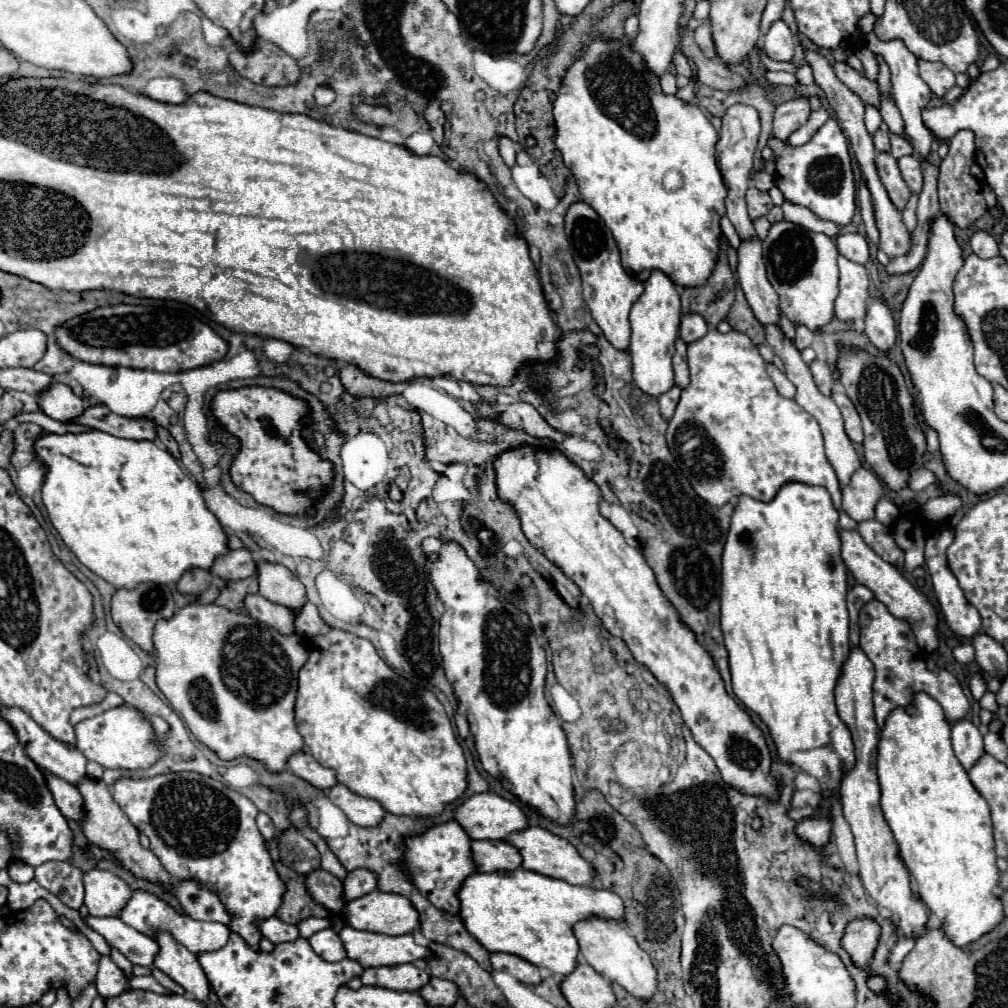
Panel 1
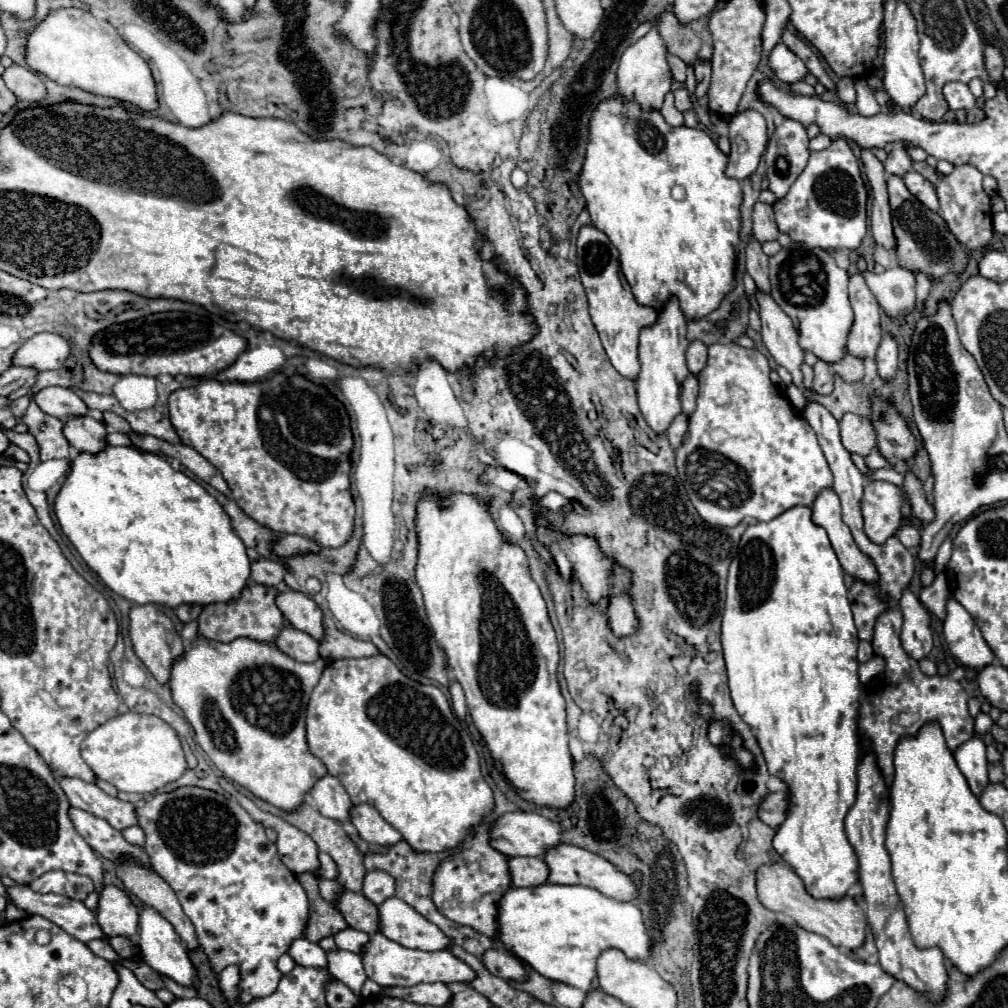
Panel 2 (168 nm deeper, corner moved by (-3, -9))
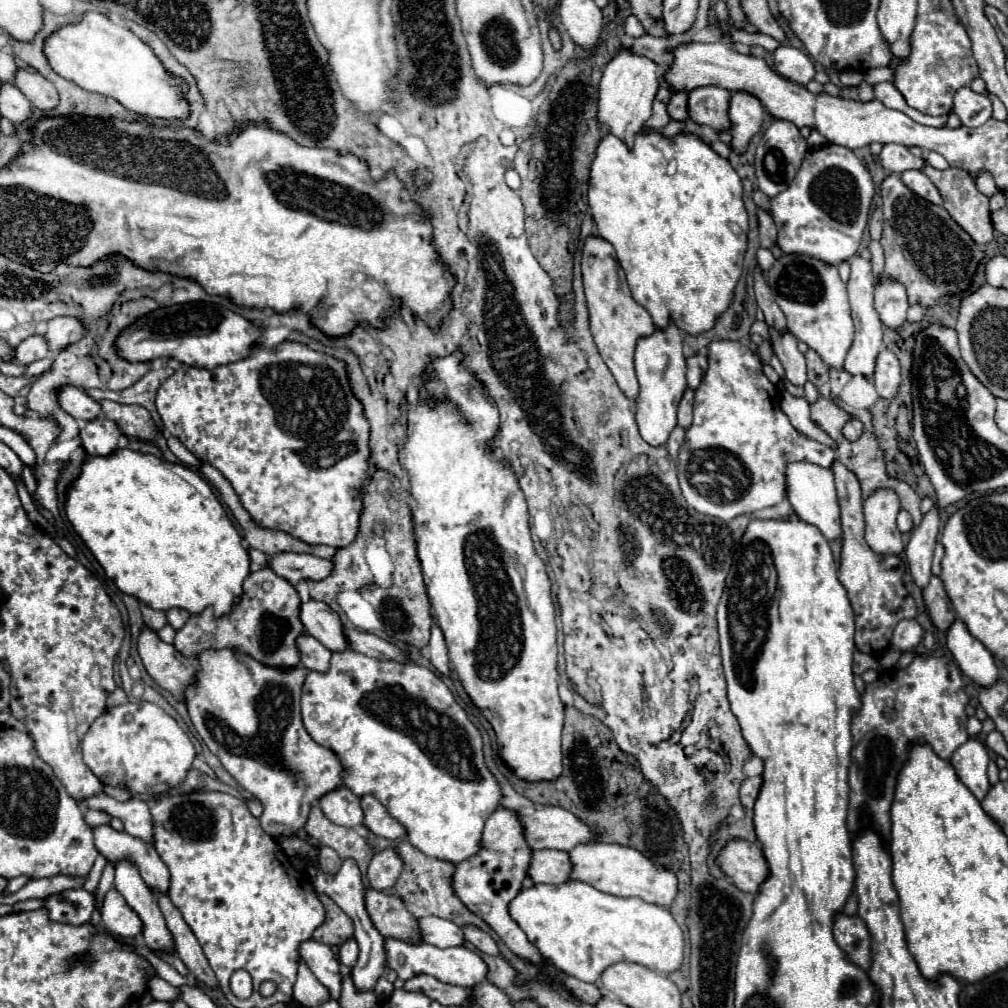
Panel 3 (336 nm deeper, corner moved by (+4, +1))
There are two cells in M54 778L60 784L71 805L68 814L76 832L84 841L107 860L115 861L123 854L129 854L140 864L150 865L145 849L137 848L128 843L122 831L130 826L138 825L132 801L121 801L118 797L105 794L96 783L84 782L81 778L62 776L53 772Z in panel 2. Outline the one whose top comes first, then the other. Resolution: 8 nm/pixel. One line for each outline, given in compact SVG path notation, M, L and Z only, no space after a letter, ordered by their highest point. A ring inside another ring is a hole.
M53 772L53 776L71 807L80 808L107 820L116 830L124 831L125 828L138 825L132 801L123 802L118 797L105 794L96 783L84 782L81 778L62 776L56 772Z
M74 807L68 809L68 814L76 832L95 850L97 855L115 861L119 856L129 854L136 862L150 865L145 849L128 843L122 831L113 828L107 820Z

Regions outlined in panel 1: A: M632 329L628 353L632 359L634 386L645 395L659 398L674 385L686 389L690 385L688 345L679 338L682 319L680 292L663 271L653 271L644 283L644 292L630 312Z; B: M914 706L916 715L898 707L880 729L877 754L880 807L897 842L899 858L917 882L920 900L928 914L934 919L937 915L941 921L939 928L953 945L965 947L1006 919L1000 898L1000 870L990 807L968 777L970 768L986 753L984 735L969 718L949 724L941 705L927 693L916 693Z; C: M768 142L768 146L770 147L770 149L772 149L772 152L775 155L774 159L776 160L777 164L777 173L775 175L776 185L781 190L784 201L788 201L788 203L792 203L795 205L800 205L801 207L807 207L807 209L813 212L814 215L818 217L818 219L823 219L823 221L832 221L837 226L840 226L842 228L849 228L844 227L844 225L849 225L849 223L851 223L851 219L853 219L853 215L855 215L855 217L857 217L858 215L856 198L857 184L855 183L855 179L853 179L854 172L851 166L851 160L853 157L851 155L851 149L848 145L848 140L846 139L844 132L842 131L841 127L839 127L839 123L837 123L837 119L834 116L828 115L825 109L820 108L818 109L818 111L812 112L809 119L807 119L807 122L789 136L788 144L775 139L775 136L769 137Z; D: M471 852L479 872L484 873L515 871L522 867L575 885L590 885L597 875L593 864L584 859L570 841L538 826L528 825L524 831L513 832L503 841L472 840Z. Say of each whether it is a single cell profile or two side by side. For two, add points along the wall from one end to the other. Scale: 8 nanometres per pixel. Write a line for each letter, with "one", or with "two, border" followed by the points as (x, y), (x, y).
A: two, border (678, 337), (671, 358), (674, 384)
B: two, border (951, 724), (951, 748), (960, 764), (968, 771)
C: two, border (830, 116), (807, 142), (797, 146), (788, 144)
D: two, border (503, 840), (510, 843), (521, 855), (522, 866)

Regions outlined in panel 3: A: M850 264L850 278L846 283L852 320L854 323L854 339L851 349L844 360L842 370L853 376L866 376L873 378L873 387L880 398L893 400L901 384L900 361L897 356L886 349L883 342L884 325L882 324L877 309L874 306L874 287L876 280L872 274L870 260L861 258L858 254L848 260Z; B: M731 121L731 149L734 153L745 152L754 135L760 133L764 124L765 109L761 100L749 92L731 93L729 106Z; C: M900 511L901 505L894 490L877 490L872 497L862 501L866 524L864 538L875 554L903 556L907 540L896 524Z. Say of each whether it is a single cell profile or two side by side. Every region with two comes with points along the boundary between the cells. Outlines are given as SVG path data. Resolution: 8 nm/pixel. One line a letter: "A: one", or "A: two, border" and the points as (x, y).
A: two, border (885, 349), (876, 356), (873, 377)
B: one
C: one

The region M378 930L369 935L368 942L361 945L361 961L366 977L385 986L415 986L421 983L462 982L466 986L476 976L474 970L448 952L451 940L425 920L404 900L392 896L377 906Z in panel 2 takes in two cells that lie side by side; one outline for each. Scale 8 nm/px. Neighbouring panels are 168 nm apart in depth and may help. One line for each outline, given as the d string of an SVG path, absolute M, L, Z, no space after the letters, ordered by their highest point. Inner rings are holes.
M392 896L377 906L378 932L412 949L434 952L447 949L451 940L404 900Z
M380 932L369 935L368 942L361 945L361 961L366 971L366 977L385 986L415 986L421 983L442 982L452 985L450 982L462 982L466 986L476 976L474 970L450 954L447 949L434 952L420 949L406 948L388 940Z

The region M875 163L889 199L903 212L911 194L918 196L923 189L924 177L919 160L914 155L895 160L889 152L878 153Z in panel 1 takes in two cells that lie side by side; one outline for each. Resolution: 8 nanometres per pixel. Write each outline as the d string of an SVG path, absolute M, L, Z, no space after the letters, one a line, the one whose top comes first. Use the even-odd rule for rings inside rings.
M890 152L878 153L875 163L878 169L878 175L889 194L889 199L897 207L897 210L903 212L912 192L901 175L898 160L895 160Z
M906 155L898 159L898 165L905 183L907 183L911 192L916 193L918 196L924 185L924 177L919 160L914 155Z

